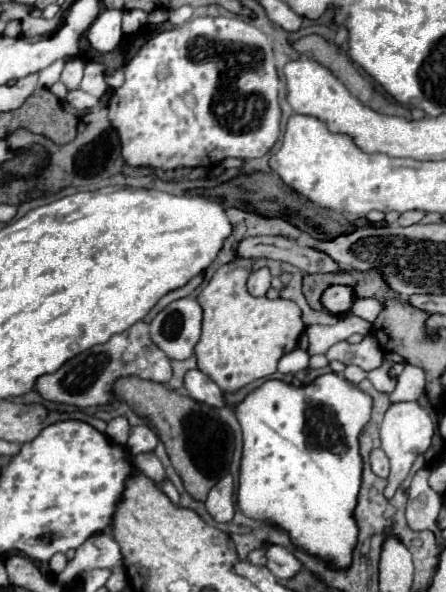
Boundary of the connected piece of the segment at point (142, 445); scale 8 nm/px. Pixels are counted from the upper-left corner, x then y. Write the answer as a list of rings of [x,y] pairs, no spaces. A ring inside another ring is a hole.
[[[138,425],[138,427],[132,427],[130,429],[130,439],[128,439],[126,447],[128,447],[128,451],[132,455],[152,453],[156,445],[158,445],[158,437],[156,437],[156,433],[150,427]]]

